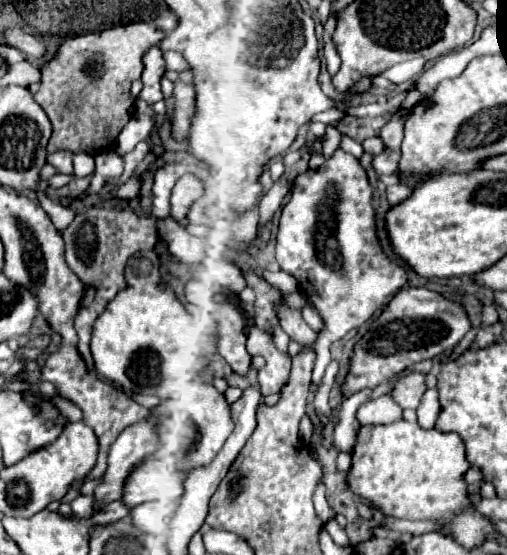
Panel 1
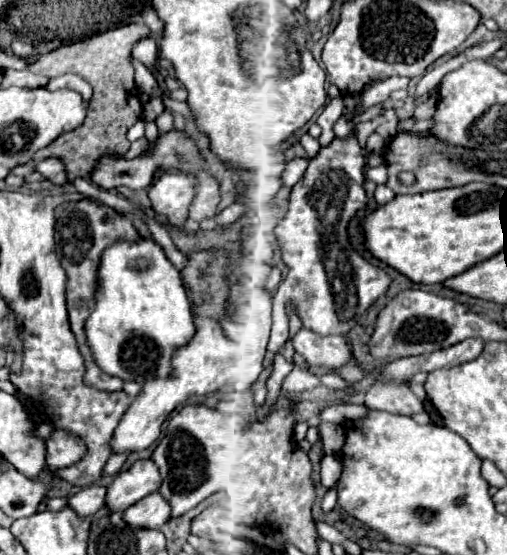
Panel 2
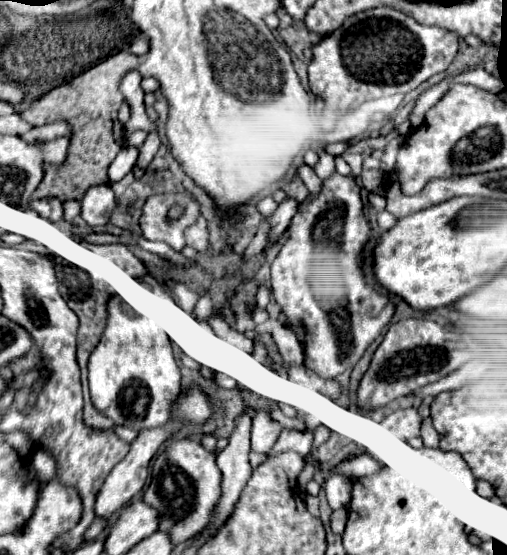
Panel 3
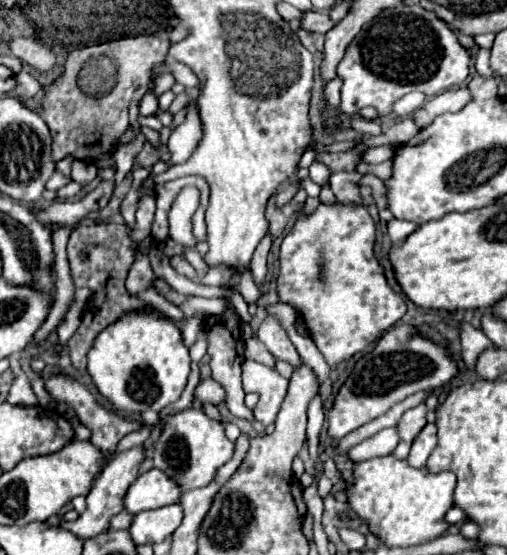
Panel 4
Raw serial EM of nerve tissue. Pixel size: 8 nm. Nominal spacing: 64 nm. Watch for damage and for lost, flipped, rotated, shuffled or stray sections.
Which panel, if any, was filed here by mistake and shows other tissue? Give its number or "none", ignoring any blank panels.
none

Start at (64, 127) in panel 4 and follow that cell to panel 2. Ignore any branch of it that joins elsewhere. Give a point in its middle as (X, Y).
(105, 61)

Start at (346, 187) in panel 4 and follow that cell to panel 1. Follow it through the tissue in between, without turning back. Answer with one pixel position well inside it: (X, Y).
(374, 146)

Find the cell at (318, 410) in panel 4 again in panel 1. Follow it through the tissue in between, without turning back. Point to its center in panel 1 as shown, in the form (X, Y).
(327, 240)

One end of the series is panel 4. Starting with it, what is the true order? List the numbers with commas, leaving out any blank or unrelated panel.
4, 1, 3, 2

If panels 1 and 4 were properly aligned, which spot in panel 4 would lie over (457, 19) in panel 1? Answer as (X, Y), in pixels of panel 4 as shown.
(455, 54)

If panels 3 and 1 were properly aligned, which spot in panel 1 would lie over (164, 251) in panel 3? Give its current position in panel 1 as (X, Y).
(171, 226)

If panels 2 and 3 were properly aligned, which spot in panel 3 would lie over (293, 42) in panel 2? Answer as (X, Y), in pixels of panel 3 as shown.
(270, 64)

